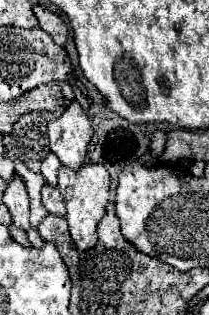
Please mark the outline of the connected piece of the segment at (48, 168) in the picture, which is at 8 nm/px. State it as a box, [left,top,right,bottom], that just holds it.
[42,152,62,184]

